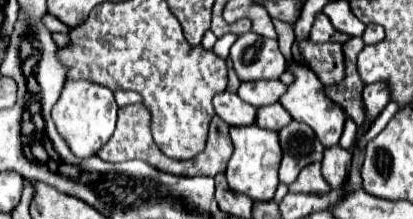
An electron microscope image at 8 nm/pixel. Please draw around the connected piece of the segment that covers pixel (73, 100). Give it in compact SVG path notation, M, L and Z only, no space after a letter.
M68 81L52 109L52 121L70 151L76 157L84 159L94 157L102 149L102 145L112 137L116 125L116 111L118 107L114 101L114 93L108 87L90 81Z

